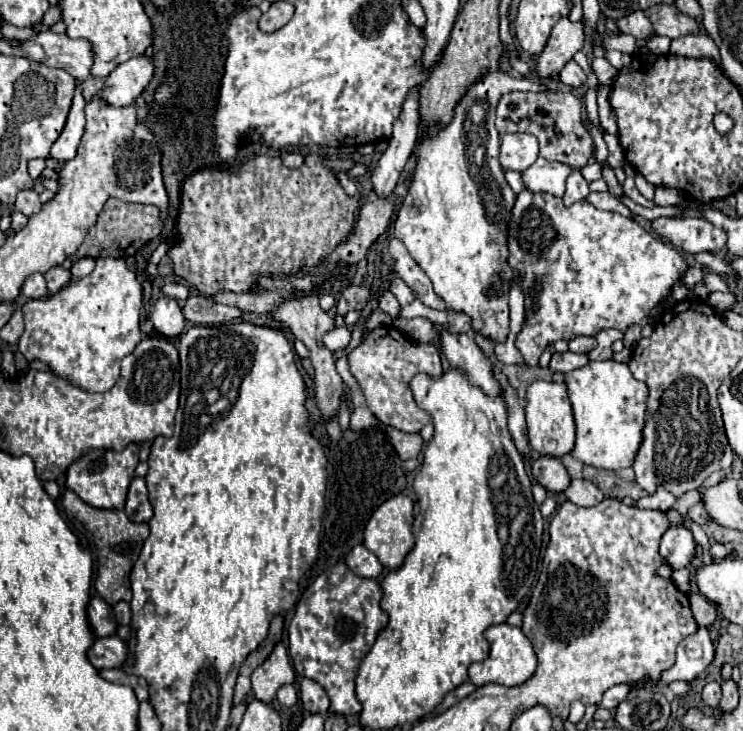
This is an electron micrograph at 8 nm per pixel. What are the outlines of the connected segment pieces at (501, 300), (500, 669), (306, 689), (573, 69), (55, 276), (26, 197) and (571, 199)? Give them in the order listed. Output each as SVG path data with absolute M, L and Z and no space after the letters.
M501 69L479 77L479 81L475 81L475 85L471 85L471 89L455 105L451 123L433 123L425 129L417 147L413 183L393 225L395 237L405 243L411 257L427 273L435 293L445 301L445 307L467 313L473 321L473 329L491 337L495 343L505 341L509 331L509 289L515 271L507 263L507 225L511 223L511 209L517 197L505 181L503 169L497 161L499 133L495 129L495 109L499 99L509 91L545 89L545 83L539 79L517 79Z
M501 623L501 625L493 625L485 631L487 641L491 643L491 653L489 659L481 661L481 663L473 663L469 667L469 681L475 687L487 685L487 683L499 683L499 685L521 685L527 679L533 677L535 669L537 669L537 657L533 651L531 641L527 639L527 635L521 631L521 627L513 627L509 623Z
M311 679L301 681L301 701L309 713L327 715L327 711L329 711L329 697L327 697L325 689Z
M569 61L561 73L559 73L559 79L563 85L567 87L581 87L585 81L587 81L587 75L583 73L583 69L575 63L575 61Z
M53 267L45 273L45 281L47 281L47 287L51 293L57 293L59 289L63 289L65 285L69 285L71 281L71 271L69 269L63 269L63 267Z
M21 191L17 195L15 209L21 211L23 215L31 217L31 213L39 213L39 209L43 209L43 203L39 201L39 195L35 191Z
M573 171L567 179L567 191L563 195L563 203L565 205L573 205L575 201L583 201L589 195L589 185L587 181L581 177L579 171Z

